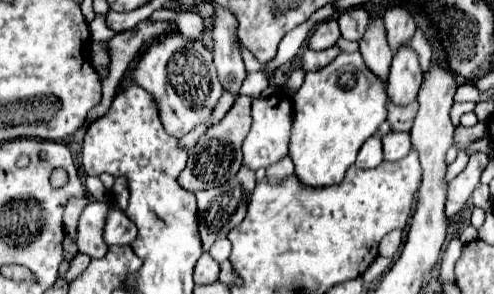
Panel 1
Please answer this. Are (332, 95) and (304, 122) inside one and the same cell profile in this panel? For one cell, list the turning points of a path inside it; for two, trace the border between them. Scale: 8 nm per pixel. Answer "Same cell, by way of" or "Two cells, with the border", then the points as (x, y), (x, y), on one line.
Same cell, by way of (322, 111)

